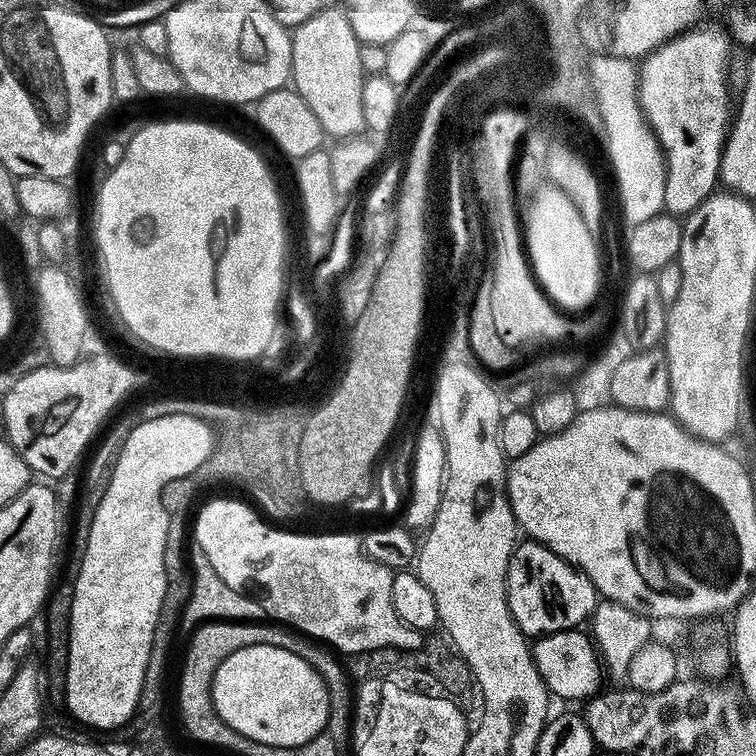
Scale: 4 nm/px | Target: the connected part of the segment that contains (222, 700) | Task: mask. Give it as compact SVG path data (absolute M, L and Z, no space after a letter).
M255 644L242 650L234 650L230 658L218 666L212 683L212 704L216 707L220 720L226 722L238 734L266 746L286 746L297 748L310 742L328 728L328 712L333 711L332 697L328 684L318 669L309 660L294 654L291 648Z

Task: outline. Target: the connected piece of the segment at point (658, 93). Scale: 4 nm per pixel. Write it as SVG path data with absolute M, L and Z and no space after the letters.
M697 26L689 31L683 32L681 36L675 36L673 40L667 40L661 48L657 48L654 52L649 52L643 57L642 63L638 68L638 99L640 108L644 111L644 119L648 121L648 126L656 136L656 141L660 144L660 150L664 154L664 206L663 211L667 215L677 218L686 218L694 210L698 210L698 206L702 206L702 202L706 202L706 198L717 191L718 181L720 179L720 156L724 153L724 141L728 139L730 131L730 117L734 112L734 104L728 101L728 64L724 59L728 56L728 44L730 45L730 36L723 27L720 28L704 28L705 26Z

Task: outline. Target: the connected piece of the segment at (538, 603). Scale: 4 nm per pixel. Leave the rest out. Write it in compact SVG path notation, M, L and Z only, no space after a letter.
M531 538L513 548L508 563L508 609L525 637L539 638L579 629L583 625L580 623L591 617L597 603L595 586L554 550Z

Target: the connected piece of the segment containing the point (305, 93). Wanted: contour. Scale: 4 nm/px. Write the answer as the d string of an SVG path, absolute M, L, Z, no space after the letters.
M340 6L323 8L321 12L316 12L310 18L306 18L306 22L295 25L291 38L291 83L294 85L294 91L306 102L306 106L310 106L310 110L314 110L314 115L318 117L318 122L322 122L325 133L329 137L340 136L336 138L352 138L363 133L365 127L362 90L364 89L366 74L362 70L361 43L351 28L347 12Z

